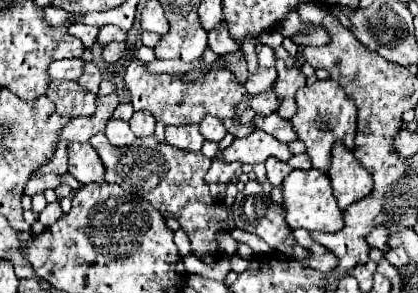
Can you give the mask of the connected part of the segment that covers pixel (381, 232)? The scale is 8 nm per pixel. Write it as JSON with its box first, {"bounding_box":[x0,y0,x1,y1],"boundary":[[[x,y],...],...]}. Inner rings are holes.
{"bounding_box":[367,225,389,253],"boundary":[[[377,225],[371,233],[369,233],[369,237],[367,237],[367,243],[371,245],[371,247],[375,247],[375,249],[381,249],[383,253],[389,249],[389,245],[387,245],[387,235],[389,235],[389,231],[387,231],[387,227],[383,227],[383,225]]]}

